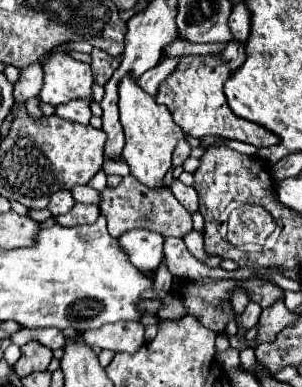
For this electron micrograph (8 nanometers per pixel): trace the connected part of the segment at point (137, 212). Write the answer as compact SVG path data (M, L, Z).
M132 175L124 177L122 183L114 189L106 187L100 193L98 209L108 221L108 233L116 239L130 229L150 229L162 237L184 237L188 231L192 231L192 215L178 203L168 187L144 187L144 183Z

